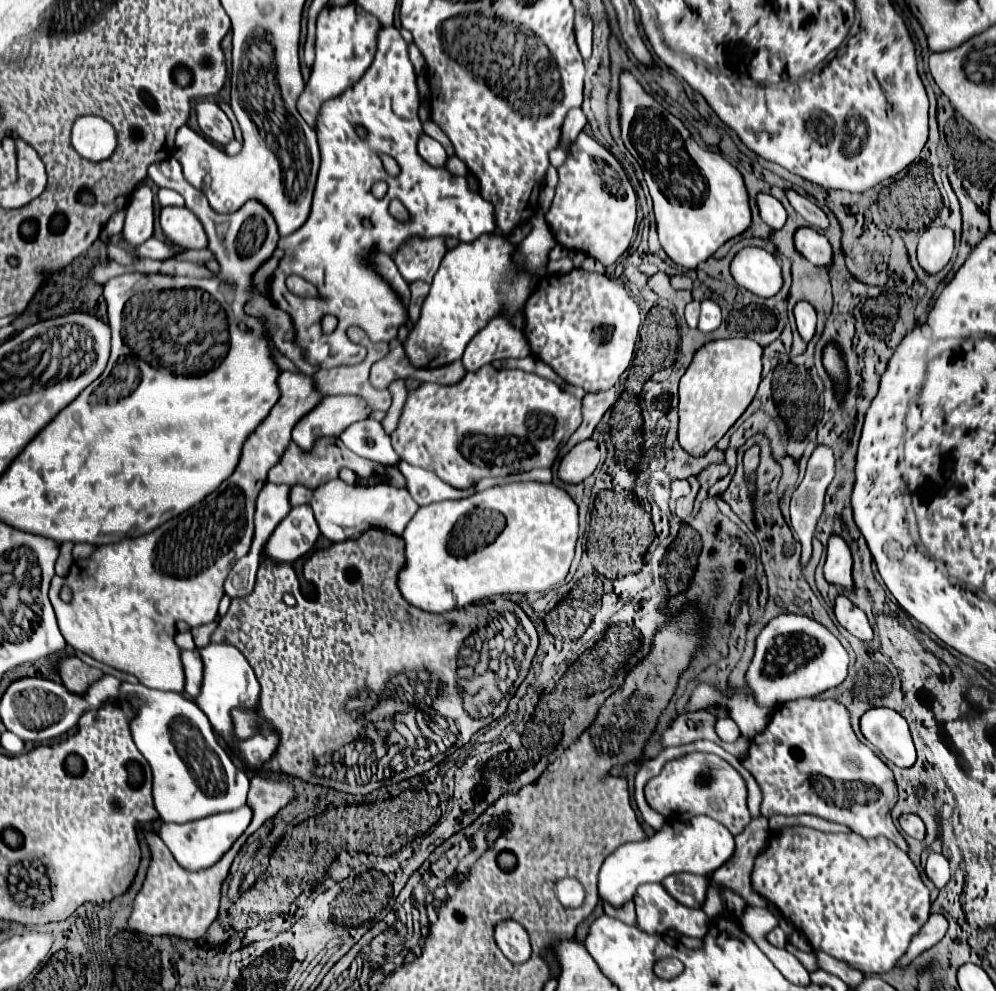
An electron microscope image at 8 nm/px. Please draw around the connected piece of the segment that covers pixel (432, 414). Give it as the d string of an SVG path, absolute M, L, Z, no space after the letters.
M486 365L474 373L466 373L466 377L450 387L444 385L434 385L434 383L424 383L418 391L410 393L398 423L398 429L390 435L392 437L392 447L398 453L398 457L410 465L428 469L432 473L436 473L444 483L456 487L456 489L468 489L472 485L476 485L476 481L480 481L482 477L496 477L496 475L510 475L510 473L520 473L520 471L530 471L534 467L552 467L554 459L558 457L560 449L568 443L568 439L572 437L572 433L580 427L582 423L582 401L578 397L574 397L572 393L562 391L556 383L538 377L536 373L526 373L526 371L516 371L516 369L496 369L492 365Z

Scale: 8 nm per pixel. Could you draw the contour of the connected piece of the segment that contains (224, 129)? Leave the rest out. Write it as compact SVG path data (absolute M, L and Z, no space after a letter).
M200 101L196 103L196 115L198 115L198 125L202 133L212 139L218 145L226 145L228 141L234 139L232 135L232 125L224 111L210 101Z

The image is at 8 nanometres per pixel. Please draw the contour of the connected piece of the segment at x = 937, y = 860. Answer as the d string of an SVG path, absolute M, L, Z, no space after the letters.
M930 853L926 859L926 875L938 889L942 889L950 879L948 859L942 853Z

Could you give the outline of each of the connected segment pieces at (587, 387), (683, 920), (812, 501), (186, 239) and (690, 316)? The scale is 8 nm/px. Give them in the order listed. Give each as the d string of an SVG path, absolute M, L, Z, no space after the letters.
M574 269L566 275L542 277L538 289L526 301L524 335L530 343L534 357L550 365L566 383L578 385L584 391L602 391L616 385L620 375L630 367L634 349L638 343L638 331L642 325L640 309L622 283L608 279L606 275Z
M660 883L640 885L634 895L633 901L636 908L636 923L638 923L638 929L640 929L642 933L648 933L648 935L662 933L662 935L666 935L668 931L674 931L674 933L678 933L680 937L702 939L708 931L710 921L706 913L700 911L700 909L684 907L684 905L678 903L664 887L660 887Z
M818 445L816 451L812 453L810 461L808 461L808 469L806 469L806 475L802 479L802 483L798 485L798 489L794 491L792 495L792 501L790 501L790 517L792 517L792 529L796 531L798 539L800 539L800 545L802 545L802 563L808 561L810 557L810 551L812 551L812 533L816 529L816 521L818 517L822 515L822 509L824 509L824 491L828 487L828 483L832 481L834 477L834 455L828 447L824 445Z
M164 207L160 213L164 235L182 249L206 249L208 239L202 223L188 207Z
M692 301L686 305L686 323L690 329L698 327L698 317L700 317L700 303Z

